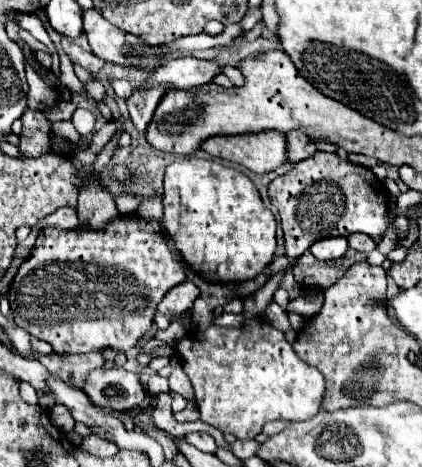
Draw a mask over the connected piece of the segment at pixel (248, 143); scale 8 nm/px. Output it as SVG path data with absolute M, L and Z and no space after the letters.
M259 132L243 136L213 136L201 148L257 174L267 174L287 164L287 138L279 132Z

